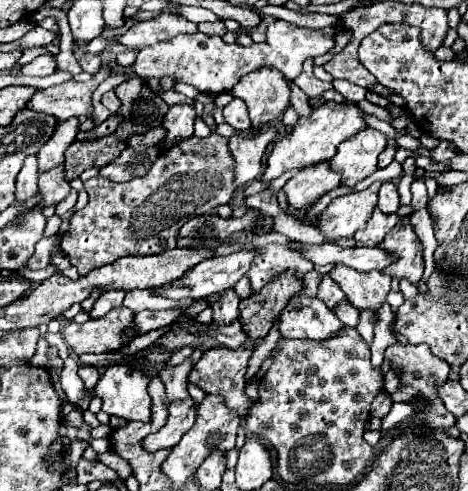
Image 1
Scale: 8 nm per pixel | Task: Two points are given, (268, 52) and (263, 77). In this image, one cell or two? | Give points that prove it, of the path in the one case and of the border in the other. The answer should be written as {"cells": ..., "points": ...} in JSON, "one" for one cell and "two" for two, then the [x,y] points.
{"cells":"two","points":[[231,92],[232,88],[242,79],[242,76],[263,67],[276,67],[289,82]]}

